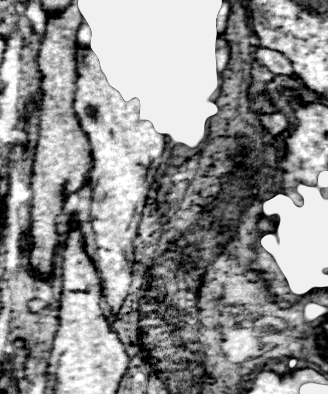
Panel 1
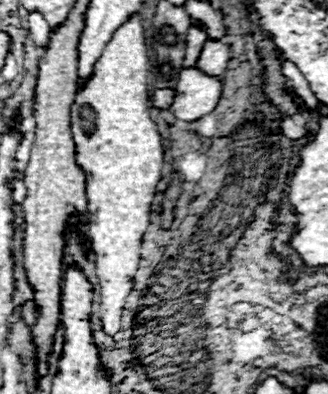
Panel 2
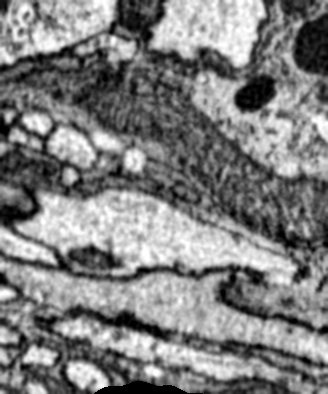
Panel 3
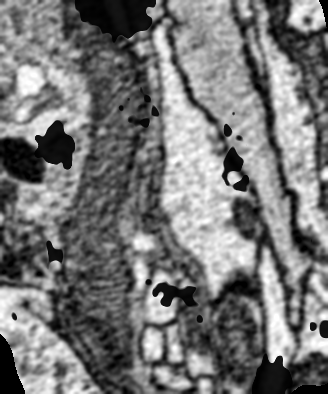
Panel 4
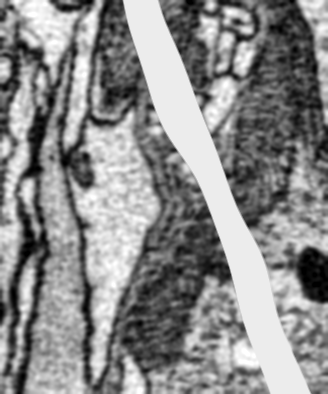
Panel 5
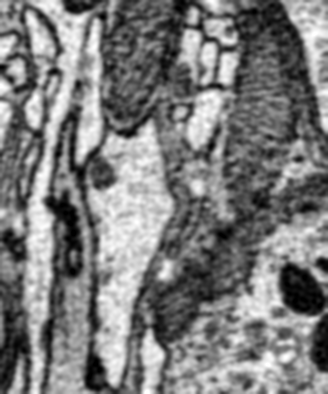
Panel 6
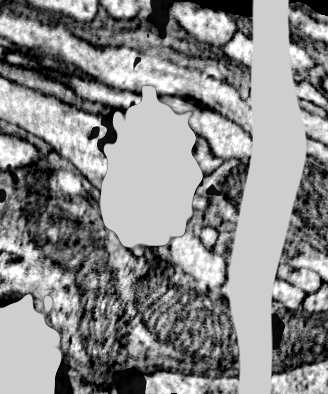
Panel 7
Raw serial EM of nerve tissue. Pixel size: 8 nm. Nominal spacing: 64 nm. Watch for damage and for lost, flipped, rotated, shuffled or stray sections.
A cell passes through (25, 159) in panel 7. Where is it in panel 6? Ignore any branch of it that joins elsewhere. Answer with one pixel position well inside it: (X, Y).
(154, 355)

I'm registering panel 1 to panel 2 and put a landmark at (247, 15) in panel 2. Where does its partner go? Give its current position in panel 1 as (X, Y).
(246, 16)

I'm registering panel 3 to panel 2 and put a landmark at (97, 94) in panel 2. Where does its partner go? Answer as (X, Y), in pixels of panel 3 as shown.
(54, 245)

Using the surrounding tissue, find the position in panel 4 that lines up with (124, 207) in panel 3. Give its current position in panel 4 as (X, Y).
(191, 228)

